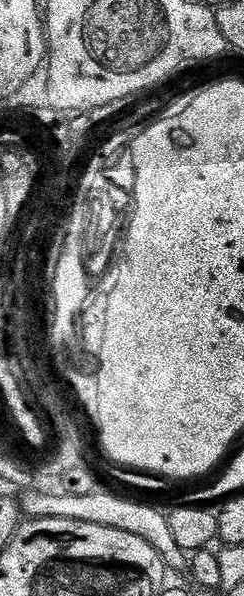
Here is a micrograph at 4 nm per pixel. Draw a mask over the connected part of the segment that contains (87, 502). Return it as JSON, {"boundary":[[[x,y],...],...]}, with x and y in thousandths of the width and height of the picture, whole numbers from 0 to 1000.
{"boundary":[[[176,820],[115,822],[86,837],[86,857],[111,871],[262,871],[266,874],[348,874],[381,881],[430,881],[430,888],[512,888],[512,894],[545,894],[545,901],[578,901],[578,908],[611,908],[627,921],[684,946],[705,960],[770,950],[770,926],[725,914],[709,901],[697,869],[664,864],[635,851],[602,844],[549,844],[537,837],[500,837],[488,831],[451,831],[426,820],[406,820],[385,831],[283,832],[238,822],[176,824]]]}

